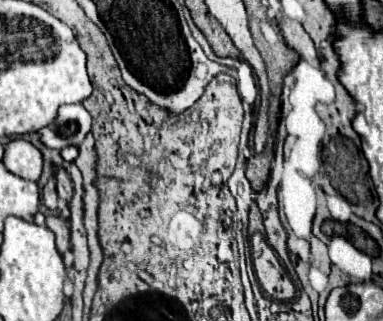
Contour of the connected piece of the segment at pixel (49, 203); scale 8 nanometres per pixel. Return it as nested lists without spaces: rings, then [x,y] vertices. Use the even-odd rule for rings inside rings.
[[[50,178],[46,182],[46,186],[42,188],[42,200],[44,200],[44,206],[48,210],[56,210],[58,208],[58,196],[56,196],[56,182],[54,182],[54,178]]]

